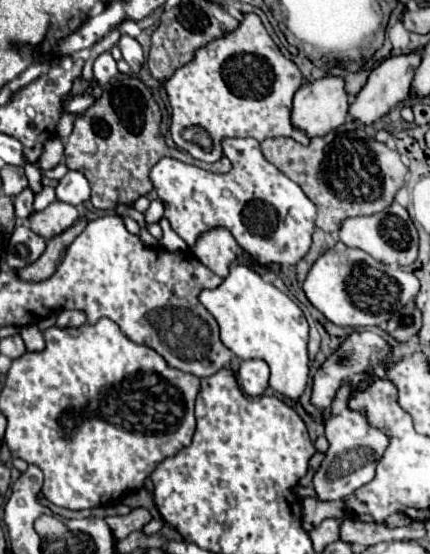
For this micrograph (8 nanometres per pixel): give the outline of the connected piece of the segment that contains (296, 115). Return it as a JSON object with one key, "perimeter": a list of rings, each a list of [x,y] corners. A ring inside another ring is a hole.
{"perimeter":[[[326,76],[314,82],[302,84],[302,88],[294,96],[294,108],[292,108],[292,124],[294,128],[300,128],[308,138],[326,136],[330,130],[344,124],[348,114],[348,94],[344,92],[344,80],[338,76]]]}

